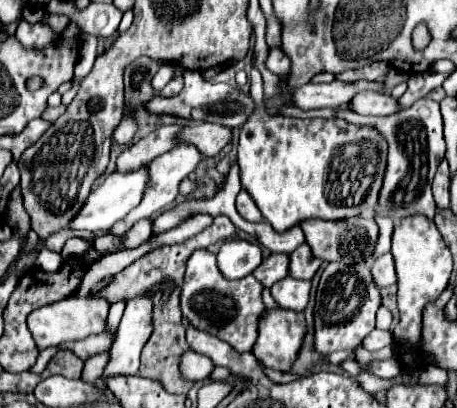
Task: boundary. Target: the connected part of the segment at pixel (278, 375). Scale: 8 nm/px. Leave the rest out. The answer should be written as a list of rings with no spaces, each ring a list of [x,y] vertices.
[[[264,367],[265,374],[274,382],[277,383],[286,383],[294,381],[297,379],[297,376],[290,372],[280,372],[272,369],[267,369]]]

